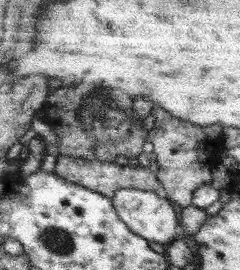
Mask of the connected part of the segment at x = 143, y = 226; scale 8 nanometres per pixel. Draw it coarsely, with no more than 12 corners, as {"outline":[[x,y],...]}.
{"outline":[[150,190],[114,194],[118,216],[147,241],[177,233],[171,203]]}

